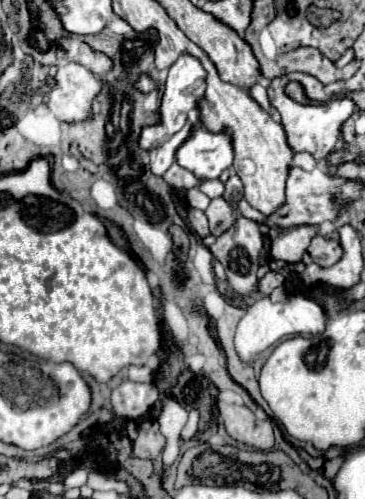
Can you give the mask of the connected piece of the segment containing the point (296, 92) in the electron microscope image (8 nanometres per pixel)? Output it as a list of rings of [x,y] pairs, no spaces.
[[[295,81],[289,82],[285,86],[284,90],[285,90],[285,93],[290,98],[292,98],[298,103],[301,103],[301,104],[313,103],[312,101],[306,98],[306,96],[304,95],[304,89],[298,82],[295,82]]]

